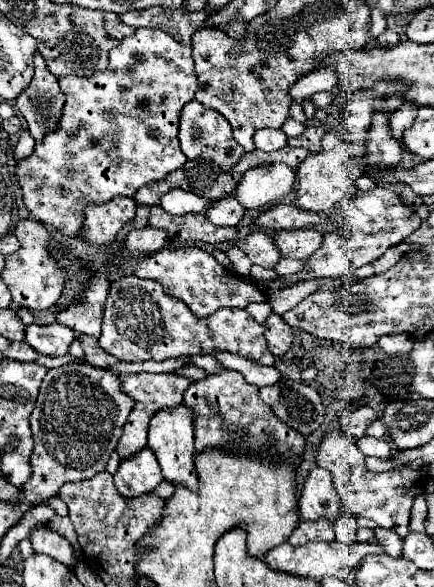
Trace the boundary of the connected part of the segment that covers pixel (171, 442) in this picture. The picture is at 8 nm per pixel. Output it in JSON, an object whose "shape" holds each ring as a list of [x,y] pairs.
{"shape":[[[177,406],[175,410],[159,410],[149,422],[149,438],[147,448],[155,452],[155,458],[161,466],[163,478],[173,486],[185,486],[189,490],[197,490],[197,474],[195,474],[195,446],[193,446],[193,412],[187,406]]]}

